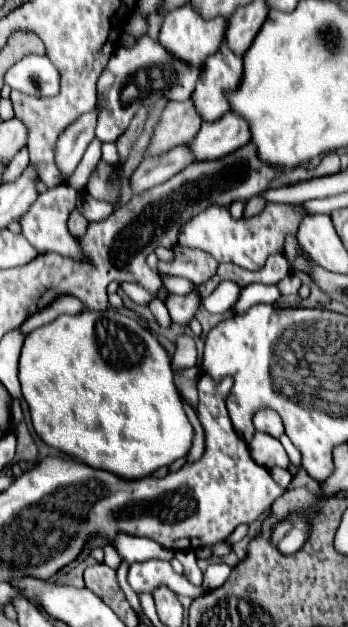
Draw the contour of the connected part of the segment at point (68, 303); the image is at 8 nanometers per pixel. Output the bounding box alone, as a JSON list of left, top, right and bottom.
[23,296,83,334]

